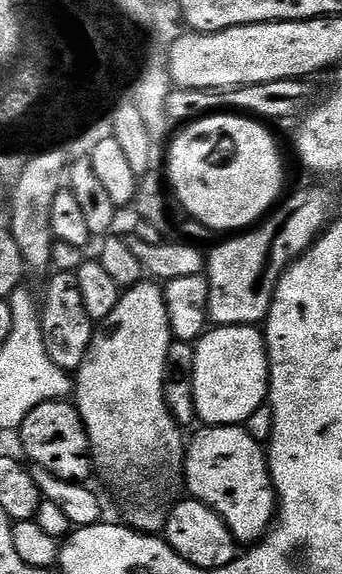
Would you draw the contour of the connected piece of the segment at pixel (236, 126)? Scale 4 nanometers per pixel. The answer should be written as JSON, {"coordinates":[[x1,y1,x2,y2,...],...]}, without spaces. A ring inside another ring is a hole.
{"coordinates":[[206,115,192,123,186,124,185,129,173,141,173,146,169,149,169,173,167,169,167,181,177,192,177,197,181,200,181,205,186,209,188,216,194,221,203,223,210,231,217,229,233,229,229,231,245,231,250,227,256,226,278,204,277,196,281,193,281,180,285,173,281,170,281,153,277,150,277,145,273,142,273,137,264,129,260,120,254,119,249,115]]}

